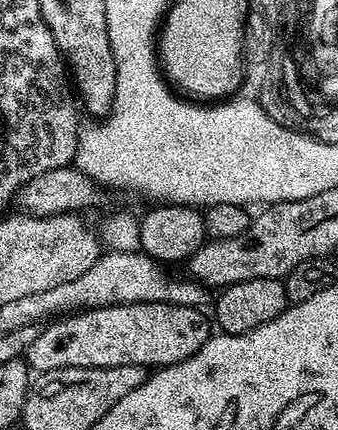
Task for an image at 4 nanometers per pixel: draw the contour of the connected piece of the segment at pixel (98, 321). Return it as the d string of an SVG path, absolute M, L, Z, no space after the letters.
M123 303L122 305L114 305L113 307L80 309L75 313L69 313L57 318L55 321L49 322L47 325L41 326L38 337L34 337L34 341L26 353L26 362L29 368L36 373L53 371L54 369L66 369L67 367L117 367L118 365L138 365L145 369L169 367L178 361L186 361L186 357L198 353L198 349L202 349L202 345L206 345L206 341L212 338L214 334L213 324L210 322L209 316L207 319L202 312L203 310L200 307L187 307L186 305L178 305L177 303Z

